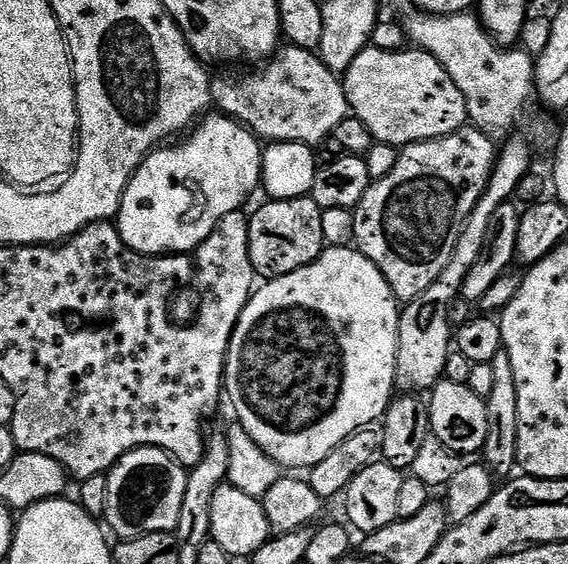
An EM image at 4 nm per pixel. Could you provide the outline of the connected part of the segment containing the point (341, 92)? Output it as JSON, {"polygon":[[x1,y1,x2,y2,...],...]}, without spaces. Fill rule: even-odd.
{"polygon":[[285,44,272,60,266,61,260,68,250,70,253,70,250,74,221,74,218,78,216,75,209,83,209,97,220,113,249,127,258,139,266,143,298,142,317,148,324,138,332,139,335,128,339,128,339,124,350,117,344,81,331,68,327,68,327,64,323,64,321,57,312,50,298,50,296,46]]}

